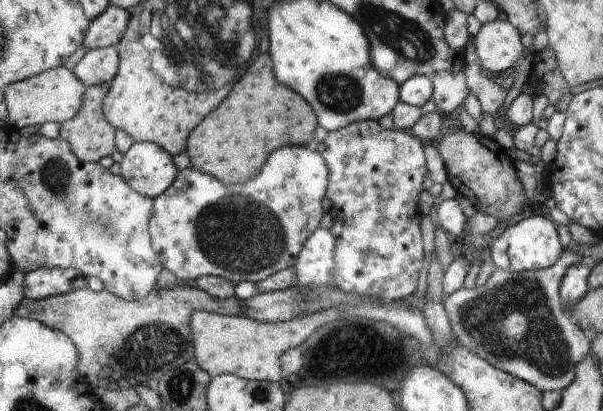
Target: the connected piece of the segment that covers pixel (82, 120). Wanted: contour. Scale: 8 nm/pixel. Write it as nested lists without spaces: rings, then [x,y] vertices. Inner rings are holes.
[[[109,83],[87,87],[79,114],[74,119],[61,124],[60,140],[65,140],[73,150],[74,156],[87,163],[99,163],[102,158],[112,156],[116,152],[116,129],[105,120],[102,110],[103,100],[109,88]]]

